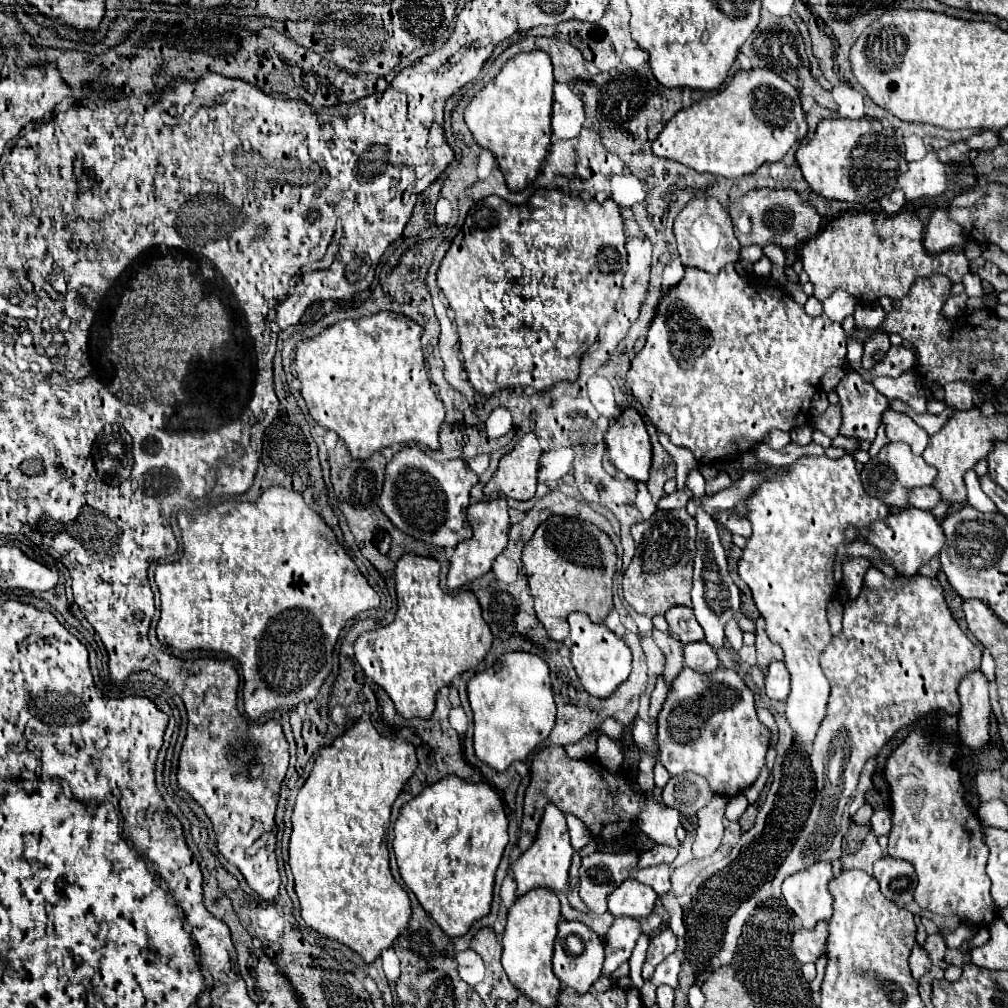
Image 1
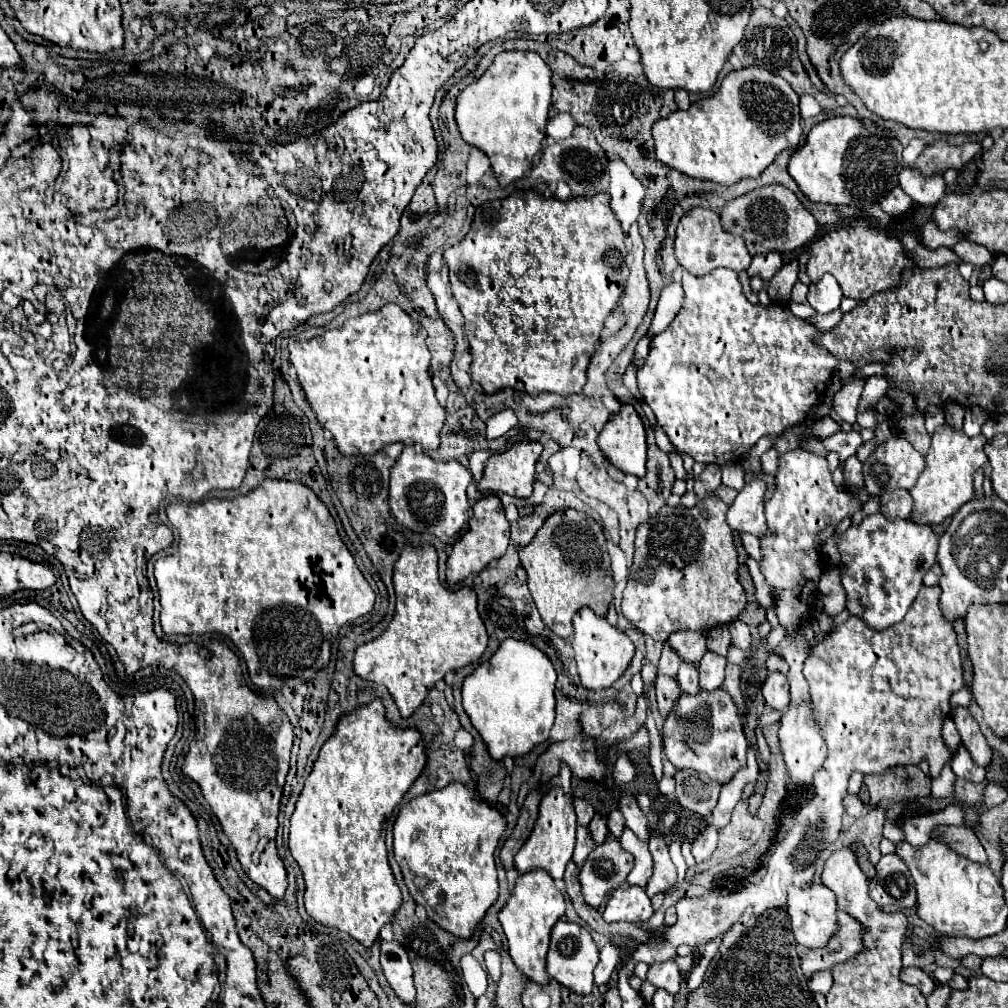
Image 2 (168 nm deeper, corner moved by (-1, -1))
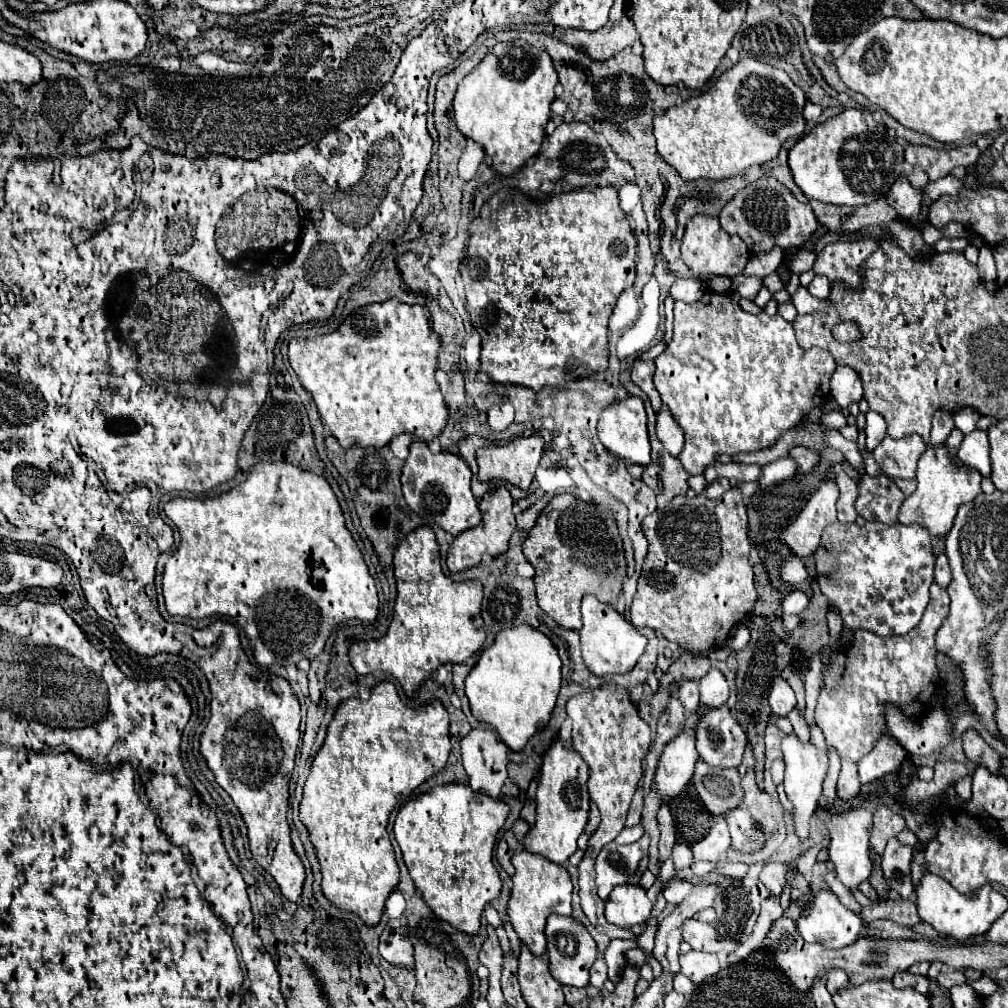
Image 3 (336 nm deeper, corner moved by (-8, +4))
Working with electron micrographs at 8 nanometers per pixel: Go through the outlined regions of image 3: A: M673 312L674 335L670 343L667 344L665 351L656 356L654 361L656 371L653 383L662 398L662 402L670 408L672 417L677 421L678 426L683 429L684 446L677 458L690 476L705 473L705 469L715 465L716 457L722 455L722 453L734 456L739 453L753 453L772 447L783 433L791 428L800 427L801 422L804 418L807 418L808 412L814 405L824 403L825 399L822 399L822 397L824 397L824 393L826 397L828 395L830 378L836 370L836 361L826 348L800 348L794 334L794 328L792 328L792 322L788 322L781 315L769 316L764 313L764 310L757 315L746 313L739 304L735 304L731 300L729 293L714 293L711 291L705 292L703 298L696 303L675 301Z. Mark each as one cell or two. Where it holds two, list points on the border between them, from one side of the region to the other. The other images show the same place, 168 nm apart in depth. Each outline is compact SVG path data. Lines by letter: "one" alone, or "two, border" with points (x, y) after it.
A: one

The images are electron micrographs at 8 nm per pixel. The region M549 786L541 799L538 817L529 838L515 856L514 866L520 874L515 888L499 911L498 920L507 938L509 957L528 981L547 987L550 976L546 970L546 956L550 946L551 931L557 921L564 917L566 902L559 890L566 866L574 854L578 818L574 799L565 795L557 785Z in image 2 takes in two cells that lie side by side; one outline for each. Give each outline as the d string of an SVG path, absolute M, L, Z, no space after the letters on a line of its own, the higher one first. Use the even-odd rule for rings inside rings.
M557 785L549 786L548 792L541 799L538 817L529 838L515 856L514 866L520 875L537 869L547 872L558 883L563 882L566 866L574 854L578 818L574 809L574 799L565 795Z
M543 870L526 872L516 879L515 888L499 911L498 920L507 938L509 957L516 968L521 971L528 981L541 987L547 987L550 976L546 970L546 956L550 946L551 931L557 921L564 917L566 902L559 884Z

